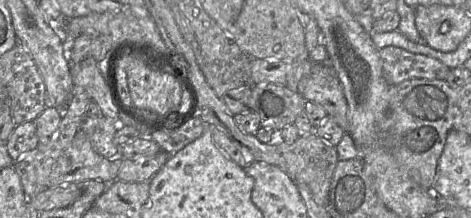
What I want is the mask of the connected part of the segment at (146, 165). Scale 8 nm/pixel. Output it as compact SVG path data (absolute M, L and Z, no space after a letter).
M161 150L153 156L139 156L123 159L117 179L125 182L144 182L150 179L163 167L169 154Z

